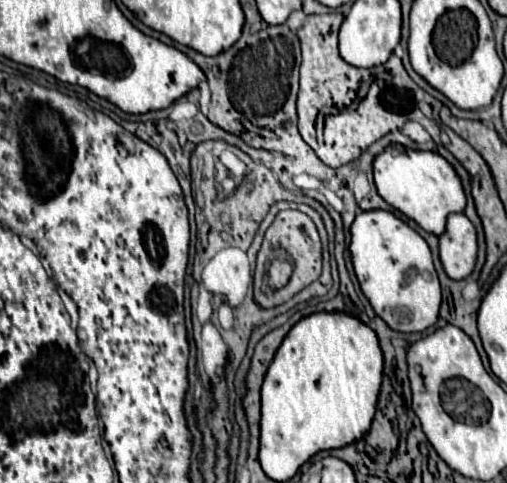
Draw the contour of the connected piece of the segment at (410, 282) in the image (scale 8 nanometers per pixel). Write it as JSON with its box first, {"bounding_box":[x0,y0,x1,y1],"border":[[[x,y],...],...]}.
{"bounding_box":[350,211,442,333],"border":[[[362,211],[352,223],[350,243],[356,277],[376,315],[394,331],[422,333],[438,321],[442,289],[428,243],[388,211]]]}

